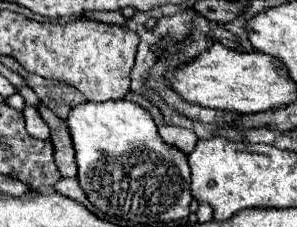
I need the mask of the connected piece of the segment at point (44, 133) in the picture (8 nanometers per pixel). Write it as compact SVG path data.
M27 106L23 110L25 114L25 124L27 124L27 132L33 136L33 138L39 138L39 140L49 140L49 126L43 122L43 118L39 116L39 112L31 106Z

